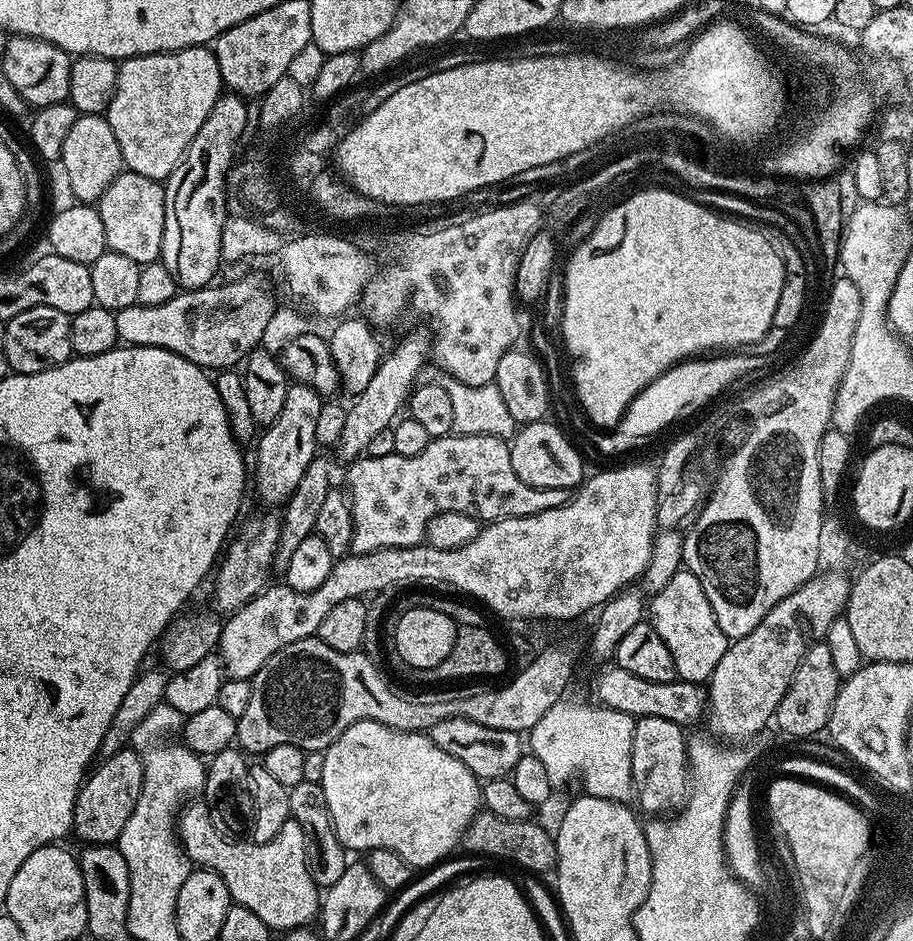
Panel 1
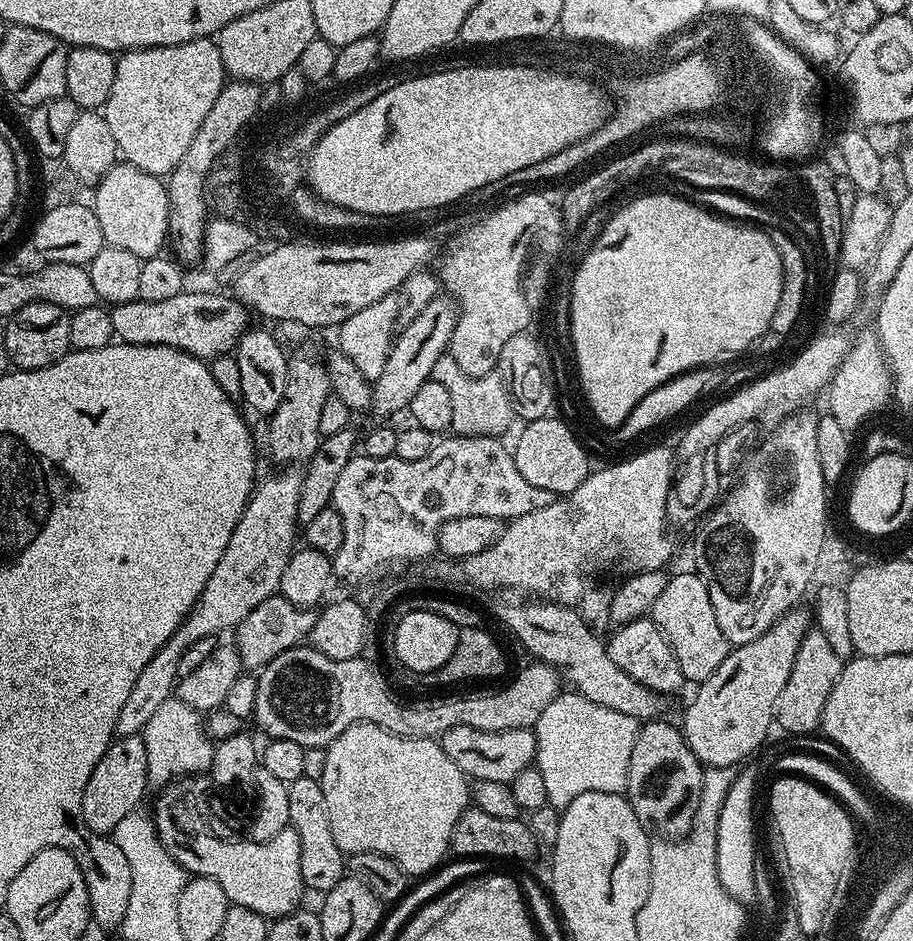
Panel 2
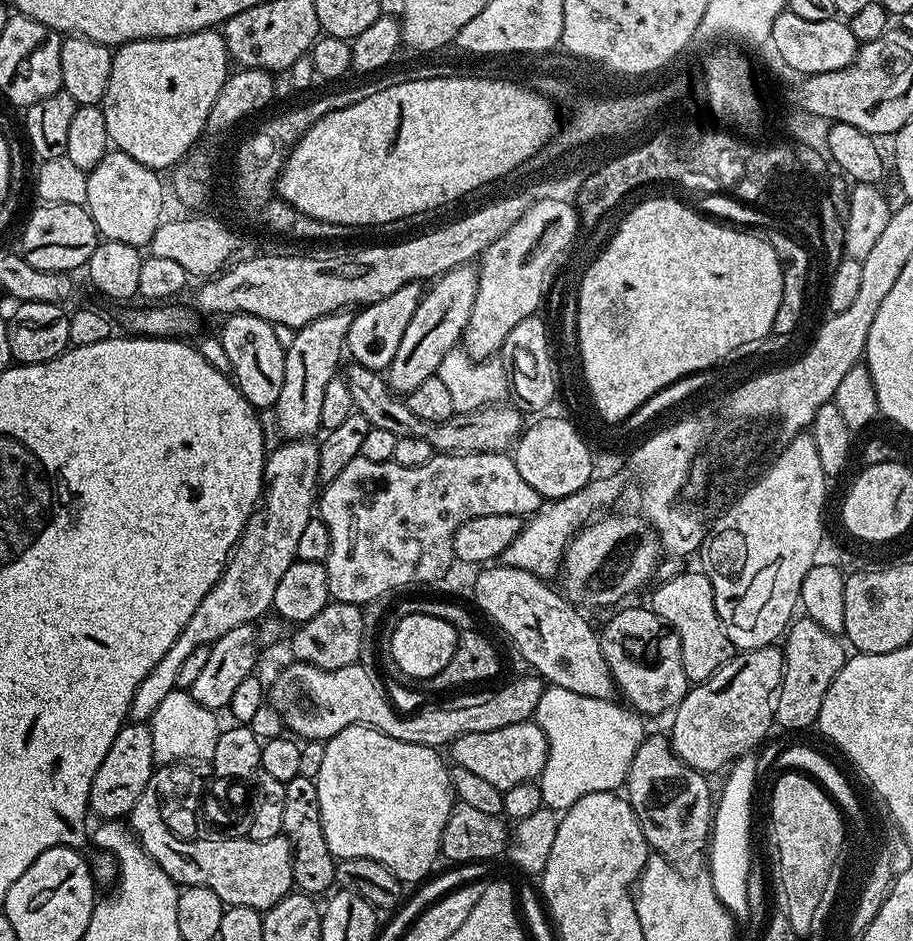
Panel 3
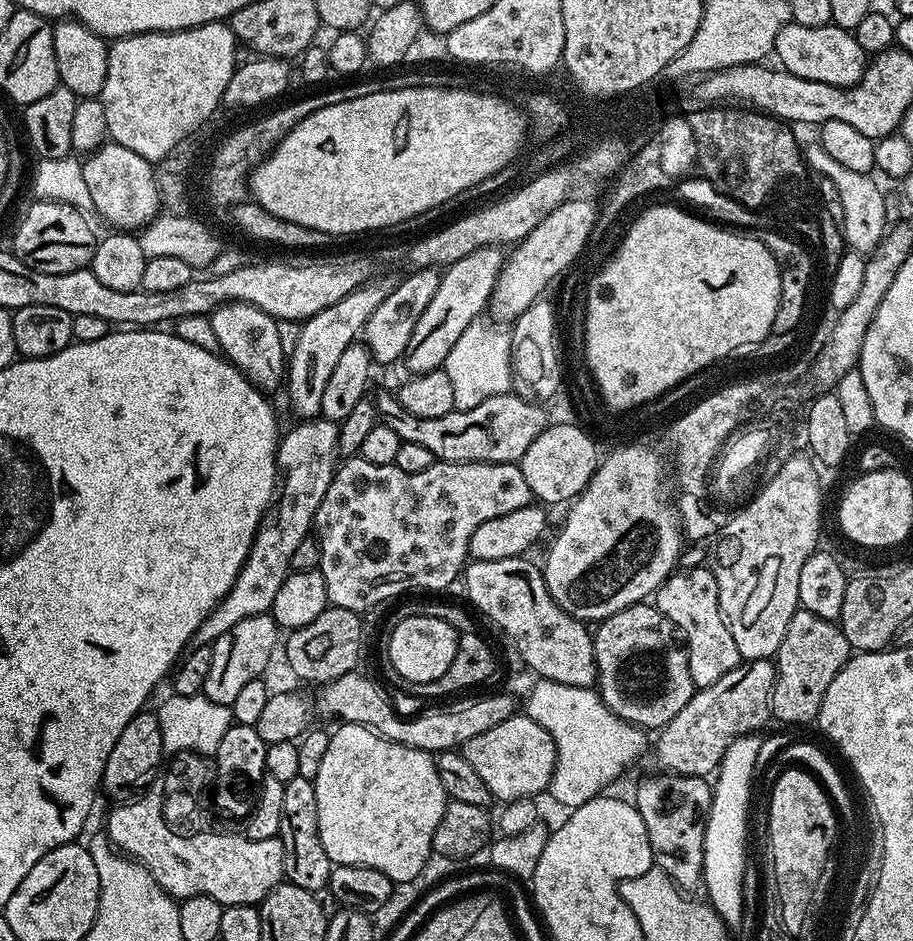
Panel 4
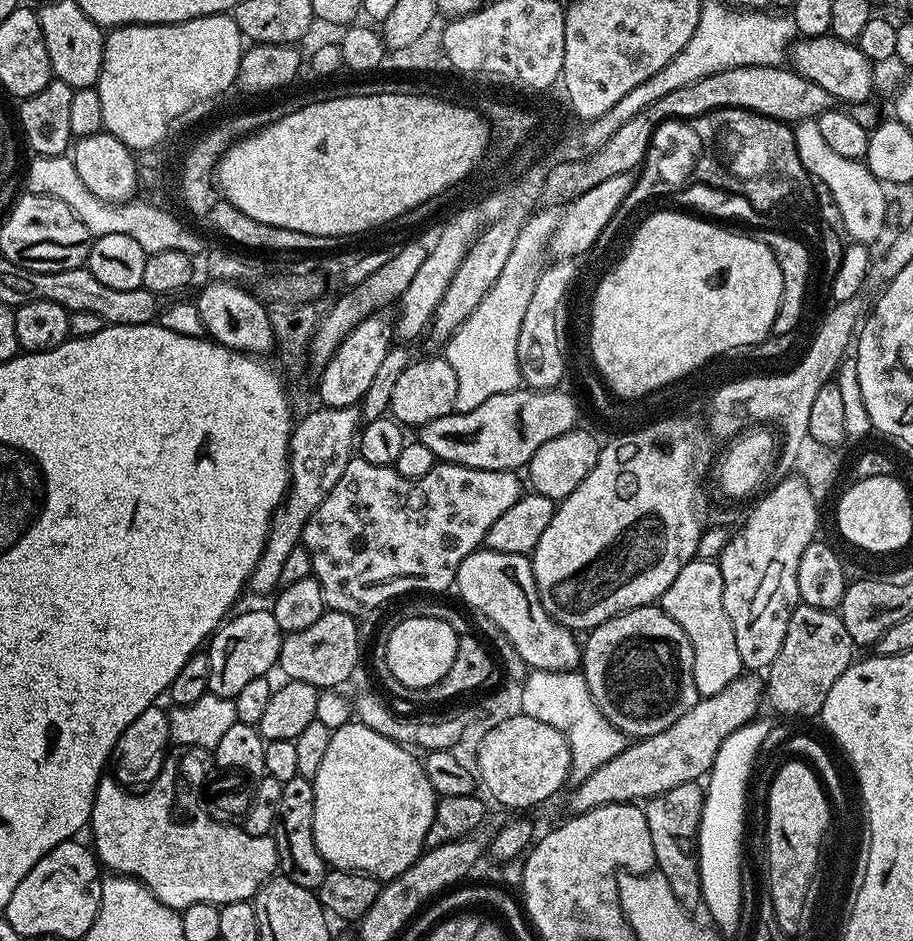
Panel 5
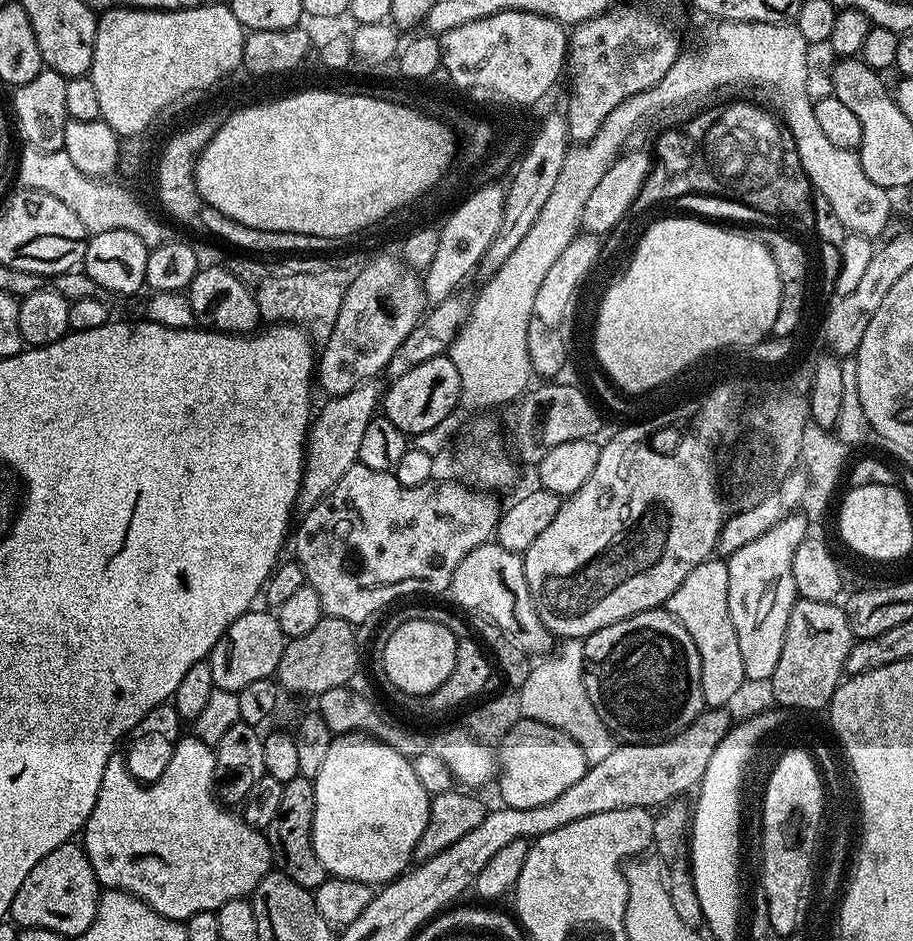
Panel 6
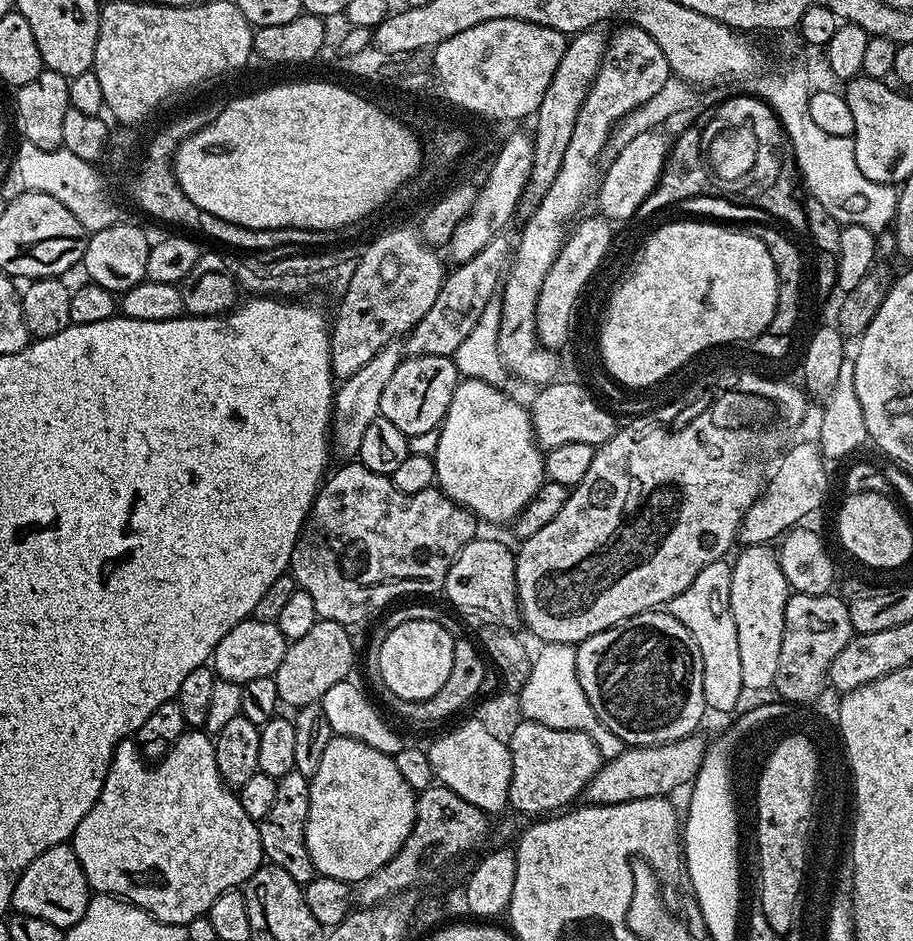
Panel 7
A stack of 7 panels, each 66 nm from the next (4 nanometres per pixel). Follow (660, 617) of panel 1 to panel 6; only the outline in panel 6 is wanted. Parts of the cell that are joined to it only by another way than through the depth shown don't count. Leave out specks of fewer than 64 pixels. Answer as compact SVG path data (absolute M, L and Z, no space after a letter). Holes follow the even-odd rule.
M709 558L698 566L694 566L694 570L690 570L690 574L686 574L682 586L678 586L678 590L674 590L674 594L670 594L666 605L666 611L684 627L686 634L690 634L690 638L694 638L694 646L698 650L700 669L702 670L700 679L702 698L705 705L712 710L720 710L728 706L724 704L730 703L739 694L740 687L745 687L746 684L742 670L742 653L738 647L738 634L734 630L734 622L730 618L729 582L730 574L727 563L720 558Z

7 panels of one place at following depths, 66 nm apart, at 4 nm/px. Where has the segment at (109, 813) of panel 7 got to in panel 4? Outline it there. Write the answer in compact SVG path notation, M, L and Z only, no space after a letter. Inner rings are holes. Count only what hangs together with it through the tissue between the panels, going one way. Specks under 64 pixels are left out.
M194 752L173 755L163 765L156 779L148 785L141 800L133 804L120 802L108 816L106 831L113 848L142 865L147 872L177 901L191 896L209 896L222 905L255 904L269 896L284 880L284 851L279 838L252 840L249 836L232 832L211 832L196 828L196 791L200 788L200 767L205 757Z

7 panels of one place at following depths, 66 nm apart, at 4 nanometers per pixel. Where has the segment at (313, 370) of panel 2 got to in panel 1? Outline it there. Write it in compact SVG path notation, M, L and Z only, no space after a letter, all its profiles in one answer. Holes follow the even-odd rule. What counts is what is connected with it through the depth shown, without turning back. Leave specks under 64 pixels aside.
M289 383L286 390L286 402L282 402L282 411L274 422L259 433L255 441L256 448L256 492L268 504L283 505L288 496L298 486L306 466L318 454L318 445L314 438L314 426L318 423L318 410L322 403L320 393L309 384Z

